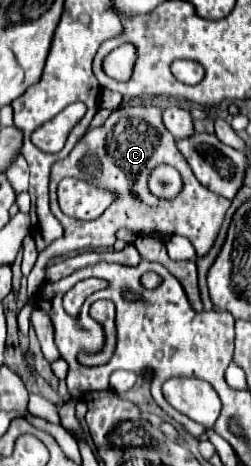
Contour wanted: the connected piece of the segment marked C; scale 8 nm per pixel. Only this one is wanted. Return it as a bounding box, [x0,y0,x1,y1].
[29,106,231,294]

